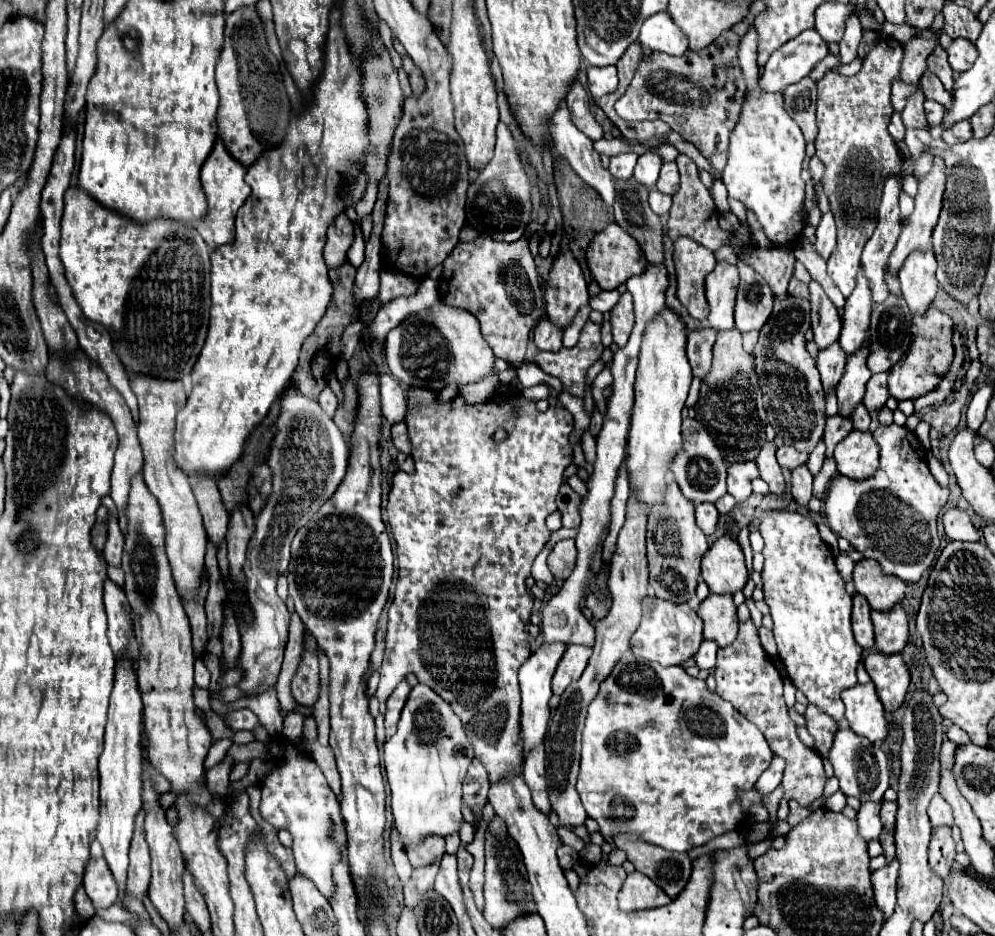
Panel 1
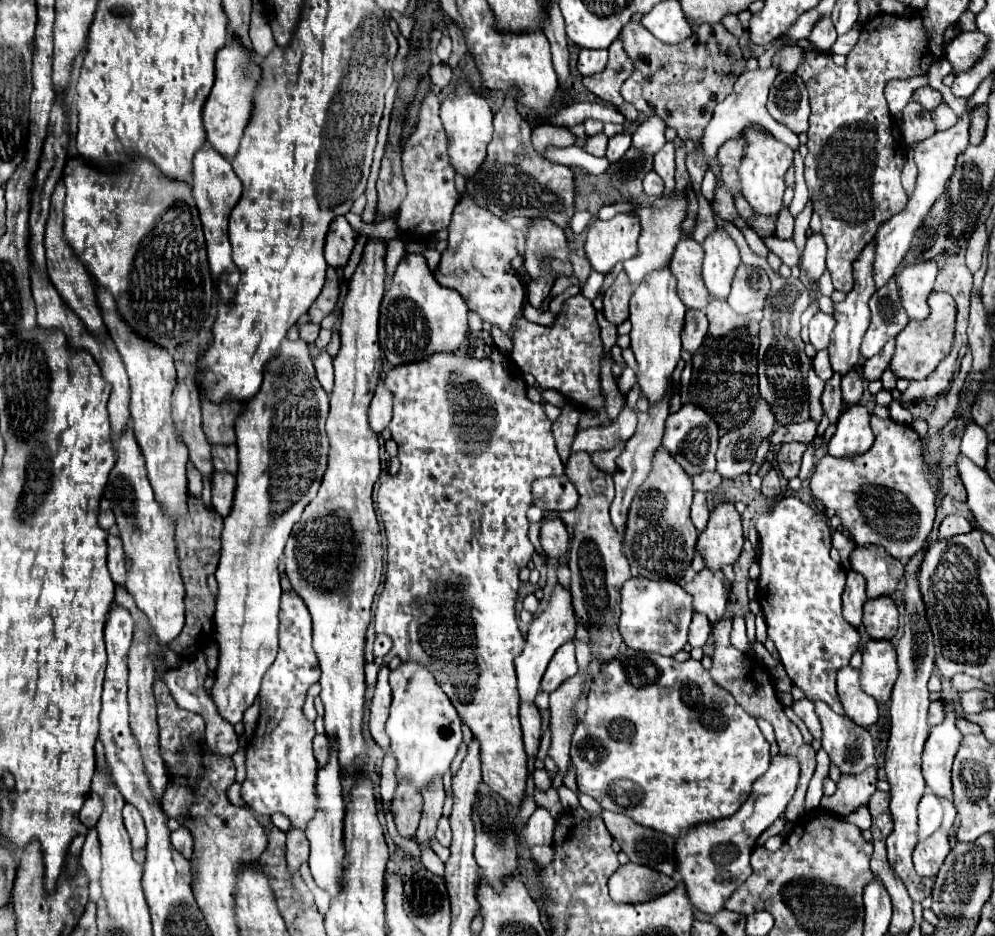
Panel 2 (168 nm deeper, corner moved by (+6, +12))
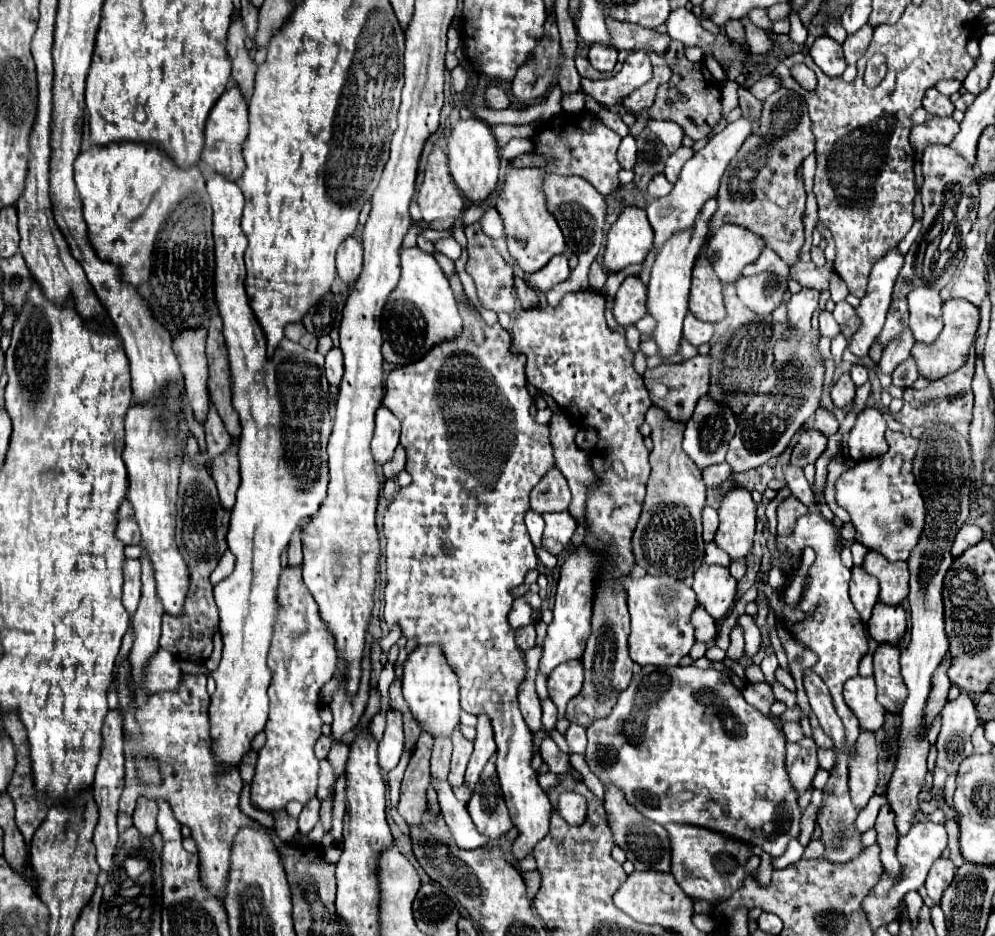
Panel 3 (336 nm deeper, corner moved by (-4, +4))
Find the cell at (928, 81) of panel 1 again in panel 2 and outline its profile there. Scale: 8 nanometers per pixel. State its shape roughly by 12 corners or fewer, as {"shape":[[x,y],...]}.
{"shape":[[944,101],[932,112],[936,130],[948,130],[958,120]]}

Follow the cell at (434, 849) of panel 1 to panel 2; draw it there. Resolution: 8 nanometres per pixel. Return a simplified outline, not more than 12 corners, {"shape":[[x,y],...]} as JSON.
{"shape":[[398,782],[392,814],[398,834],[414,838],[422,818],[422,796]]}

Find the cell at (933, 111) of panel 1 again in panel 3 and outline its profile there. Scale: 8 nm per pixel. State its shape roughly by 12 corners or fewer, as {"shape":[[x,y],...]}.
{"shape":[[936,88],[924,96],[928,116],[952,116],[954,104]]}

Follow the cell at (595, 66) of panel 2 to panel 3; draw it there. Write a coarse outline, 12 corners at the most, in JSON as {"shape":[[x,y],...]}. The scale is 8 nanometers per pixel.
{"shape":[[590,46],[588,60],[600,72],[616,66],[616,48]]}

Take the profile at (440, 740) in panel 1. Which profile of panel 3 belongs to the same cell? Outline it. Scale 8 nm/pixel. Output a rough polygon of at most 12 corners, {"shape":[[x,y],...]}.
{"shape":[[440,646],[404,662],[404,700],[432,736],[460,724],[458,678]]}

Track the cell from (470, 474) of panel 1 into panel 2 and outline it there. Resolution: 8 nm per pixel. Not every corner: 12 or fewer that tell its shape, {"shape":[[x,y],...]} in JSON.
{"shape":[[488,332],[398,366],[376,634],[526,788],[514,656],[552,420]]}

